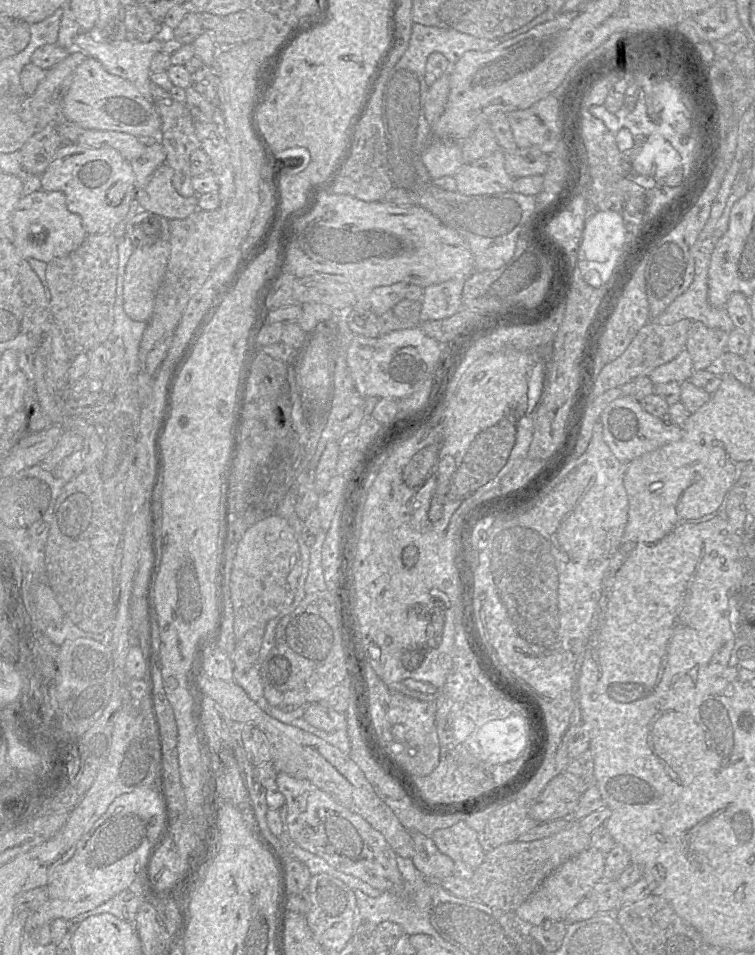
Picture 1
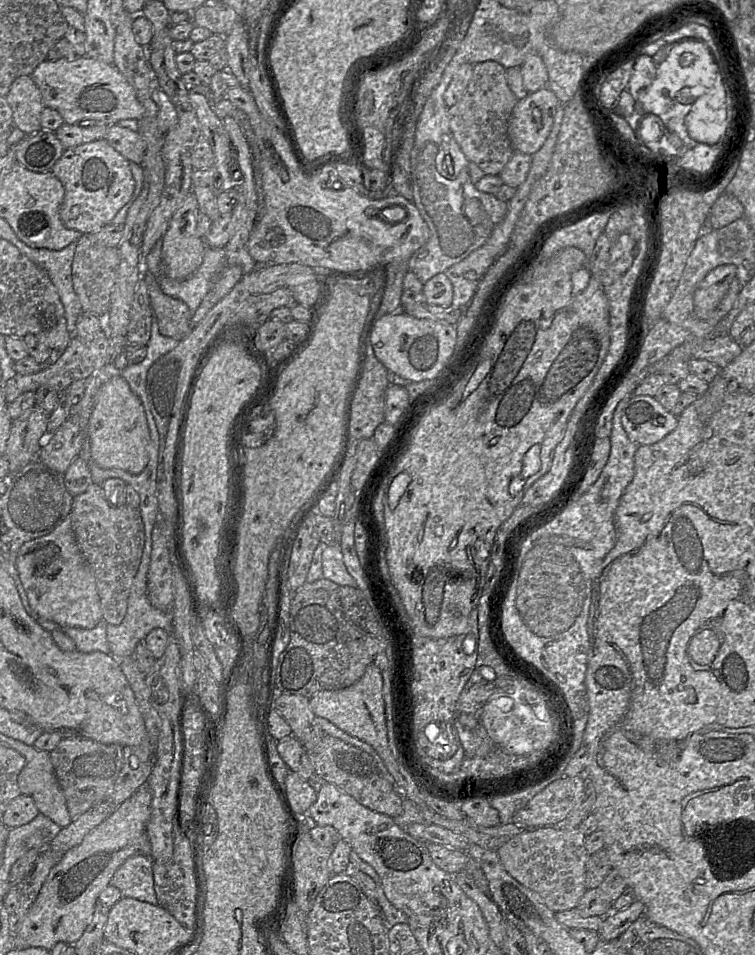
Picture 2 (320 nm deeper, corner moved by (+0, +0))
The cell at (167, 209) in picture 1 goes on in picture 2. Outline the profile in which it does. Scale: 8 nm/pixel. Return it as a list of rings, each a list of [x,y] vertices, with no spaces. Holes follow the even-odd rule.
[[[113,123],[108,125],[103,139],[128,161],[142,163],[146,151],[146,141],[137,131]]]

